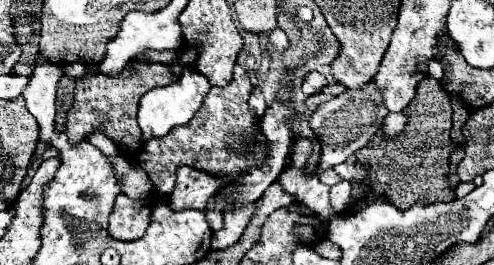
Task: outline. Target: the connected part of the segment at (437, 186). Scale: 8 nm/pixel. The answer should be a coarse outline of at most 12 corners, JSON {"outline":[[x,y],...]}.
{"outline":[[425,77],[395,137],[355,153],[399,209],[453,201],[451,97]]}

